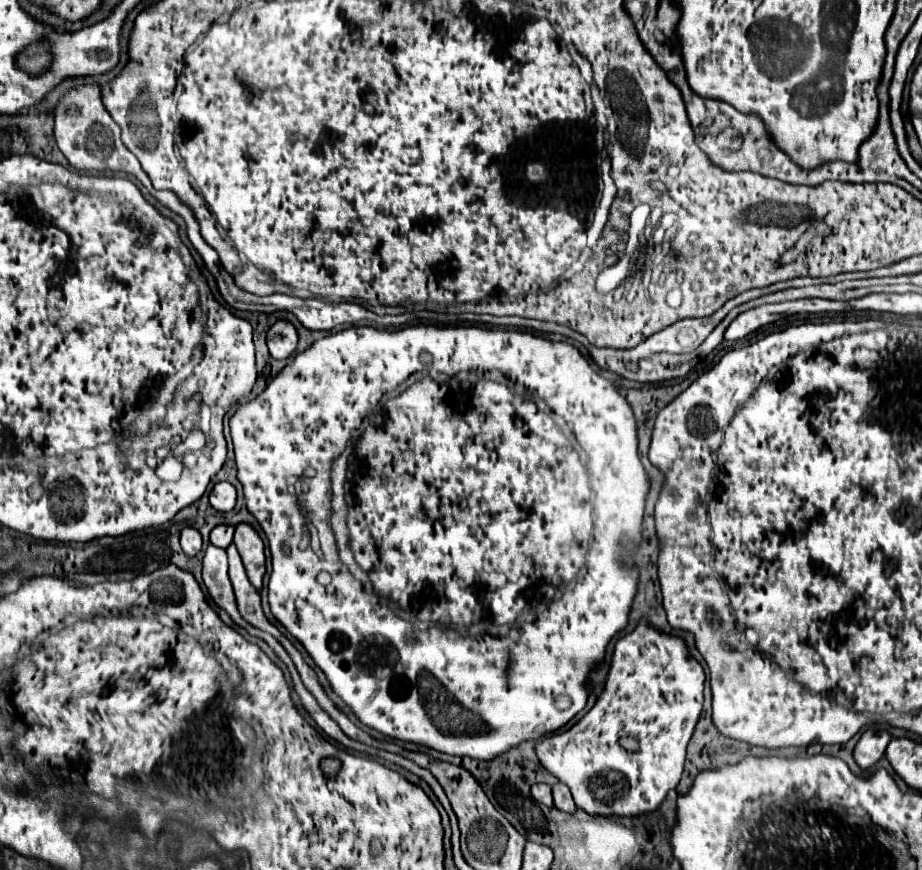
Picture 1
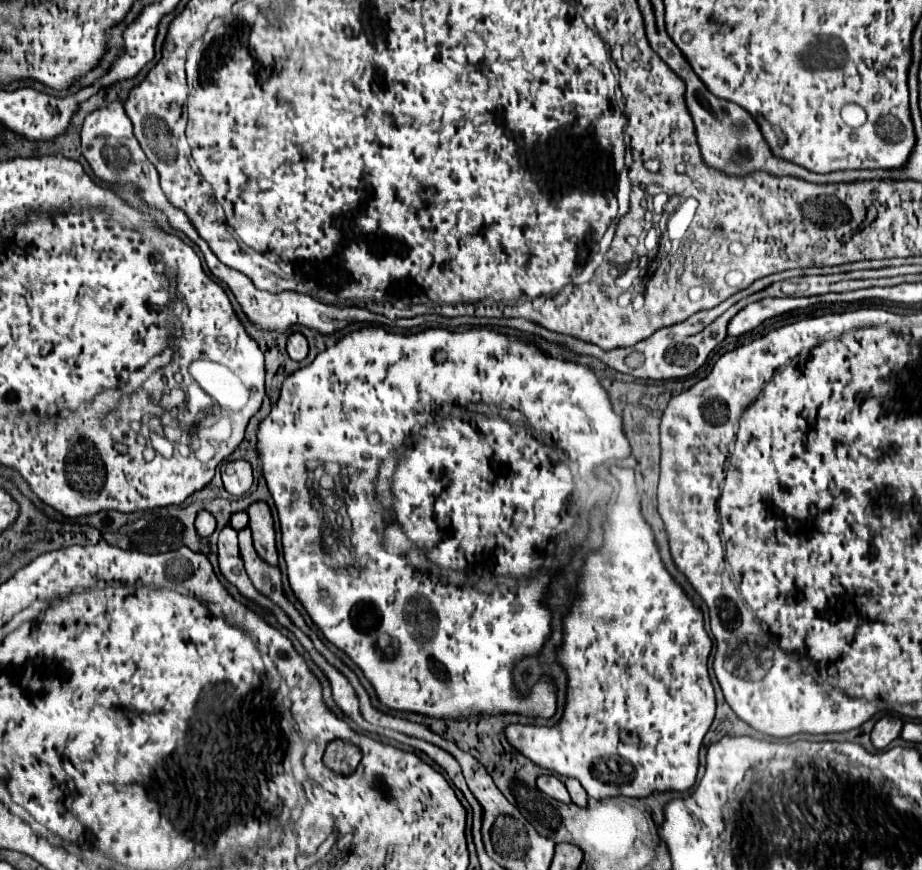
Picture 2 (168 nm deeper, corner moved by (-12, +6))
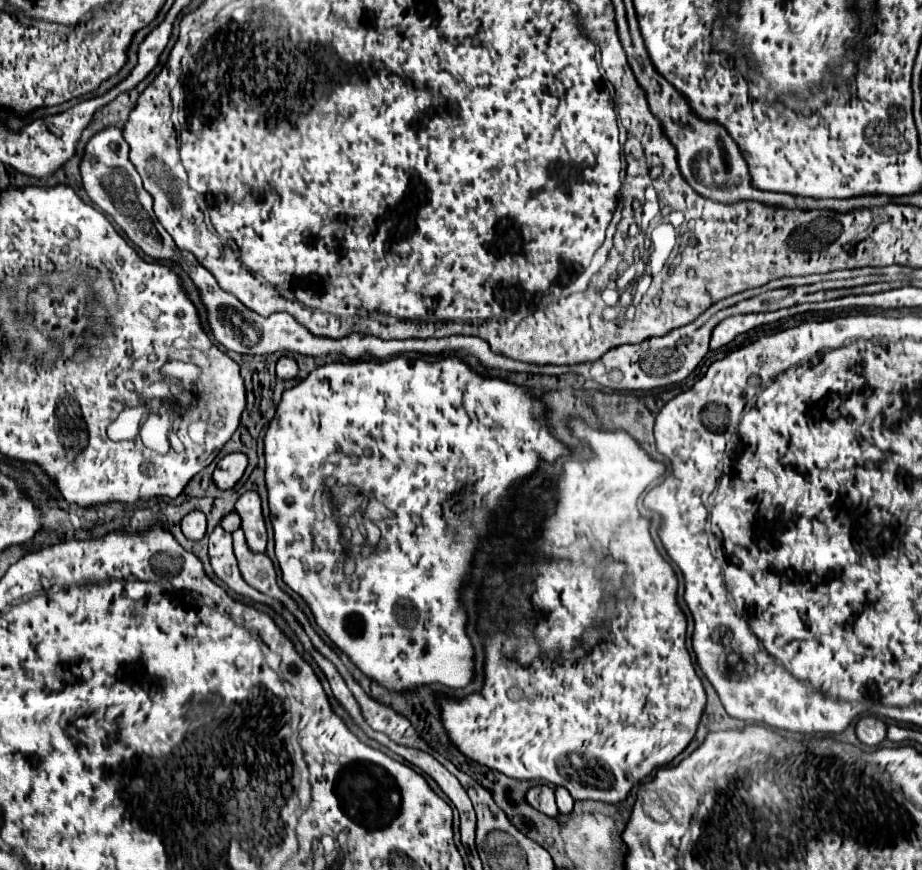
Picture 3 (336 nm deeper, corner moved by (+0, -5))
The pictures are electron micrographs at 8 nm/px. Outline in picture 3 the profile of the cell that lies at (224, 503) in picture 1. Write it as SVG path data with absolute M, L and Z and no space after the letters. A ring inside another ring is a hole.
M240 452L236 454L228 454L224 456L216 470L214 470L214 484L220 488L220 490L230 490L236 486L236 482L242 478L244 470L248 466L248 458Z

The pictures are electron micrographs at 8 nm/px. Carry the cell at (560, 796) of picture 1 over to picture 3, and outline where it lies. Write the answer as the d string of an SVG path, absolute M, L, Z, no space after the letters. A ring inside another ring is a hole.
M558 786L554 792L556 792L556 804L558 804L560 814L570 814L574 808L574 800L572 800L570 792L564 786Z

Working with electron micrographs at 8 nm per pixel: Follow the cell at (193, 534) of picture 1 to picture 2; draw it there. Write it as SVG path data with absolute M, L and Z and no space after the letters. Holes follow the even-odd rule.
M200 511L198 517L196 517L196 531L202 535L202 537L210 537L216 529L216 519L212 513L208 511Z

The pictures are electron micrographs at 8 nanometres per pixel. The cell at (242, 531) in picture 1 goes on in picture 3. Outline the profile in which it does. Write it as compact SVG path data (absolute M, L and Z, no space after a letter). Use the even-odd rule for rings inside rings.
M244 492L236 502L236 512L242 518L242 530L246 544L254 554L266 552L266 526L262 518L260 496L256 492Z

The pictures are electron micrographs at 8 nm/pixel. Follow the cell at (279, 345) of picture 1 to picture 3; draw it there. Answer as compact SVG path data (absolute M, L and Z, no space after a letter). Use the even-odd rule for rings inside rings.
M282 356L282 358L278 360L278 364L276 364L276 374L278 374L278 378L290 380L290 378L296 376L296 372L298 372L298 364L296 364L294 358Z

